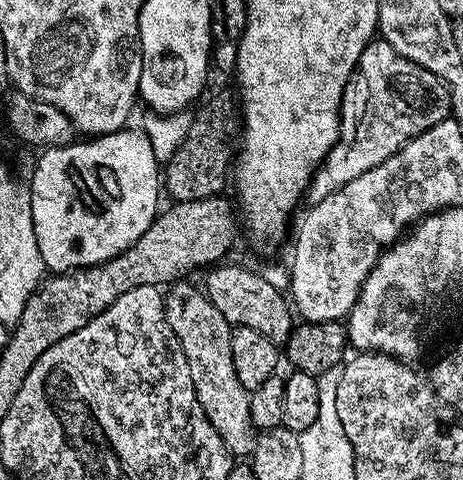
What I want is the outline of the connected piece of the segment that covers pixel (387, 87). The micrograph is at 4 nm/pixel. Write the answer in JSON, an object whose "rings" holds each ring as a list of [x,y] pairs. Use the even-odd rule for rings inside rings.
{"rings":[[[382,38],[373,39],[365,46],[340,103],[340,133],[330,154],[308,183],[307,203],[322,202],[322,198],[352,182],[358,174],[374,170],[378,162],[386,162],[406,141],[442,122],[442,112],[412,112],[412,84],[437,84],[438,81],[433,72],[400,56]]]}

